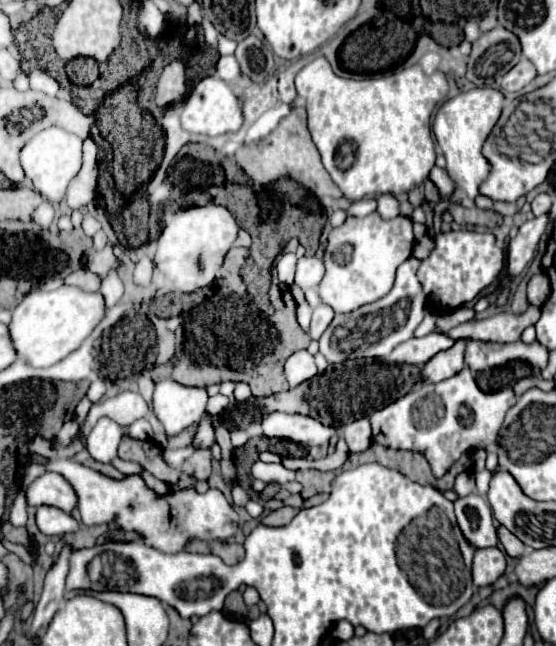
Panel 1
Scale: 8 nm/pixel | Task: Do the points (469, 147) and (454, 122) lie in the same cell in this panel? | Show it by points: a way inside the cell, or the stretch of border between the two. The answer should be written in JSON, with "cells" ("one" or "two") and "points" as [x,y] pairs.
{"cells":"one","points":[[463,135]]}

